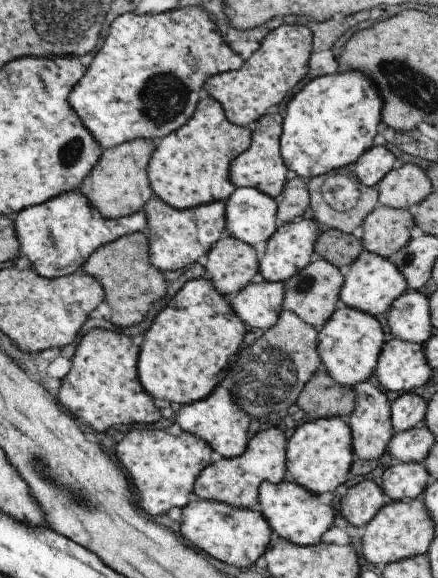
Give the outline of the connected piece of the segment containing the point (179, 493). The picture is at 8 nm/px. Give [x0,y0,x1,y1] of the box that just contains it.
[116,427,212,515]

